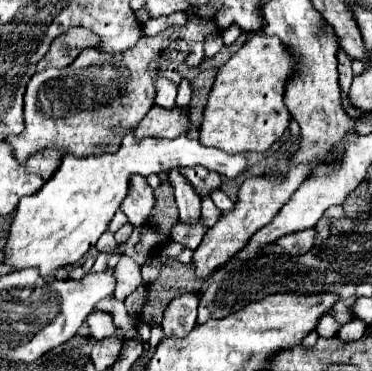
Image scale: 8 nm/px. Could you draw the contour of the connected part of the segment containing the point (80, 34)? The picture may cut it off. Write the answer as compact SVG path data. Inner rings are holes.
M73 27L71 31L59 35L59 39L51 43L51 49L45 55L45 59L37 63L37 71L43 71L47 67L59 67L59 69L67 67L83 49L93 45L95 45L95 35L91 35L91 31L83 27Z

